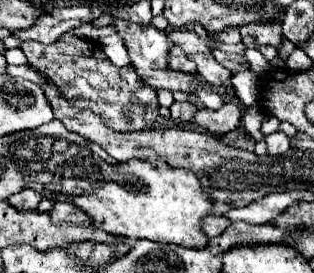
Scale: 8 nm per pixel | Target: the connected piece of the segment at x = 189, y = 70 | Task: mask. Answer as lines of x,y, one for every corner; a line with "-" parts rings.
172,46
172,48
170,48
168,66
170,66
170,70
182,70
182,72
186,72
186,74
194,74
194,72
196,72
194,62
188,60
188,56
186,56
178,46

